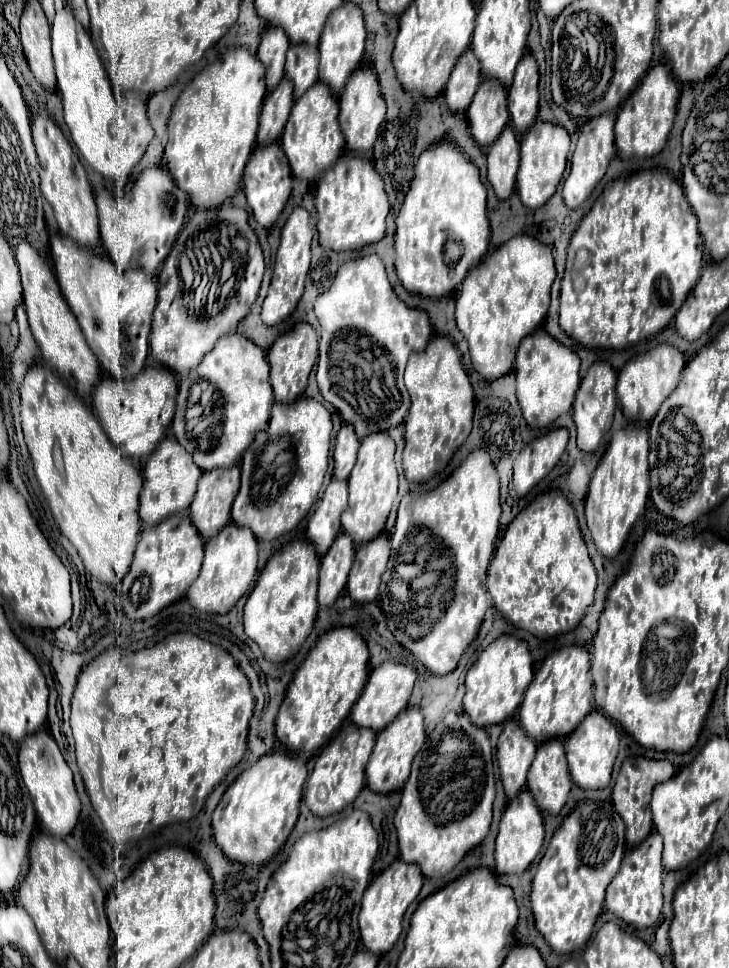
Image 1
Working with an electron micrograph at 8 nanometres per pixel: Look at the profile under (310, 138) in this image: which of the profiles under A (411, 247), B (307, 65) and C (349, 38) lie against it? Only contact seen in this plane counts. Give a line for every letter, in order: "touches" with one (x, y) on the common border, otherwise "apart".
A: apart
B: touches (306, 91)
C: touches (328, 87)

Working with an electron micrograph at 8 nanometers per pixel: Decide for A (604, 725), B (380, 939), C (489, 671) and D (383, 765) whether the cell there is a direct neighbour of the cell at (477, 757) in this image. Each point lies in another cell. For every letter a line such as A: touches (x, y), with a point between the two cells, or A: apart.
A: apart
B: touches (414, 863)
C: touches (473, 722)
D: touches (412, 760)

